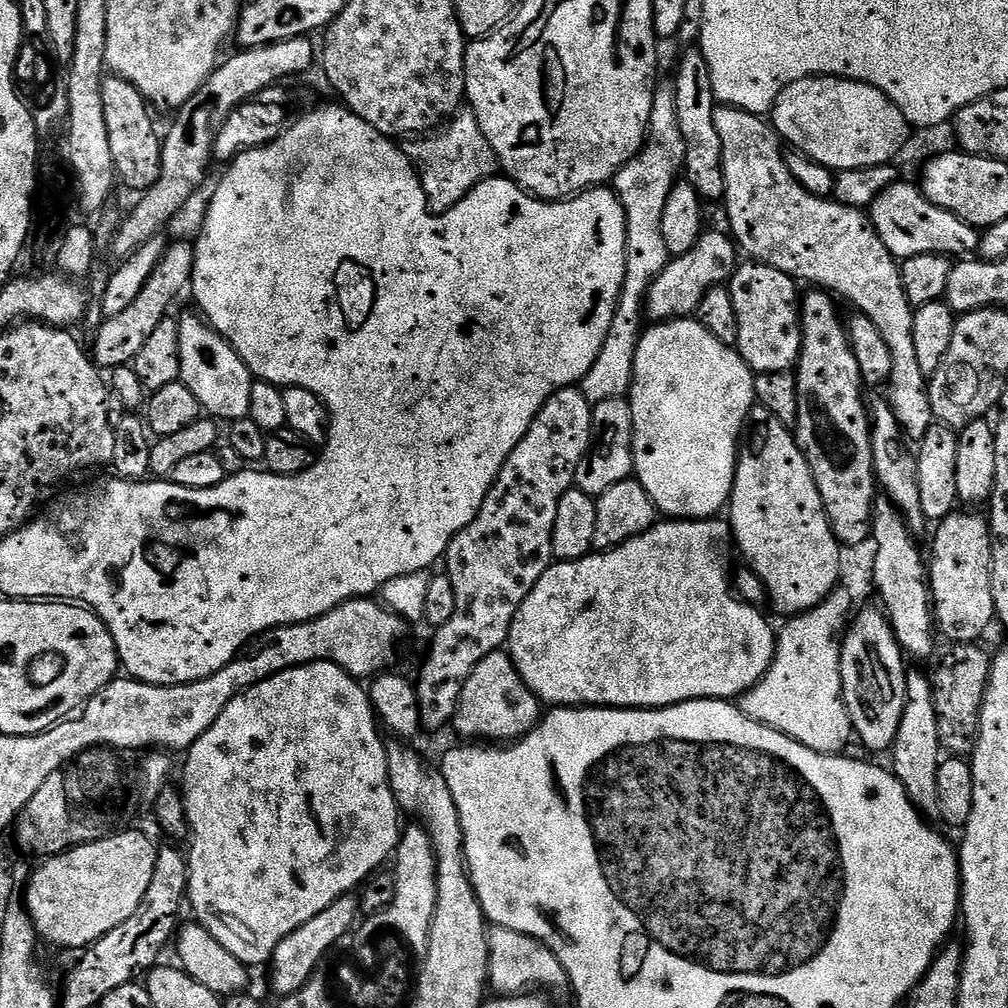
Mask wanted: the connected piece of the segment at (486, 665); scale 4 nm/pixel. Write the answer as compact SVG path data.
M501 650L486 654L486 658L474 666L474 674L466 678L466 686L462 686L451 727L468 740L518 742L523 736L532 733L541 719L542 705L539 698L530 690L530 686L526 686L526 682L522 682L522 674L518 674L512 657L507 651Z

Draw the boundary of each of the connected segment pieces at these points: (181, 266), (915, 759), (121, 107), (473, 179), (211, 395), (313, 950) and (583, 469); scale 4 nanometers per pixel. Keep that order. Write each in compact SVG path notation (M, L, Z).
M184 240L177 244L169 243L164 250L164 257L158 262L158 266L150 274L146 286L142 286L142 294L122 310L122 314L114 314L105 318L101 326L91 337L90 359L97 368L111 370L131 365L135 360L138 350L146 344L146 338L154 332L154 326L162 322L169 315L168 307L176 300L180 291L189 287L192 278L192 263L194 262L195 247Z
M915 668L909 669L907 676L907 700L904 703L902 720L890 749L891 771L906 790L912 805L928 820L940 817L937 796L937 766L942 759L942 749L938 738L938 720L934 711L933 688L929 675Z
M105 75L102 84L102 106L109 133L110 154L116 177L130 190L147 191L160 176L160 150L162 142L154 128L150 106L132 83L120 77Z
M461 111L435 134L413 139L411 144L410 156L420 173L420 185L424 188L428 207L437 214L458 206L458 202L462 202L462 198L466 198L474 186L497 175L498 161L494 150L490 142L486 142L486 136L482 134L471 111Z
M184 316L176 320L180 355L179 383L185 384L190 394L198 398L201 409L209 417L220 422L249 419L250 390L254 383L252 371L211 324L196 316Z
M349 894L335 900L326 910L322 910L322 914L314 914L314 918L310 918L310 922L298 926L298 930L294 930L294 934L286 934L286 938L282 938L282 942L278 942L270 961L272 988L277 992L277 997L283 998L302 990L304 985L317 975L319 968L316 967L323 962L324 955L352 927L352 931L357 927L358 919L356 920L356 916L359 917L360 915L359 899L355 895Z
M610 398L594 405L592 410L592 441L588 444L588 452L581 458L576 471L575 487L581 488L590 497L598 497L614 482L622 482L633 475L632 463L632 405L624 398Z

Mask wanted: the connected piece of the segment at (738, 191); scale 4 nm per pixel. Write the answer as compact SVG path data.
M720 106L717 107L713 120L714 129L722 142L725 180L722 205L728 211L727 227L732 239L743 251L745 248L752 255L749 257L753 261L774 266L797 282L805 280L806 283L812 284L808 286L835 294L841 301L849 300L855 311L861 312L863 316L870 318L870 322L874 322L874 326L878 326L882 339L890 350L892 369L886 385L887 402L894 410L894 418L898 418L903 435L909 441L920 441L934 422L934 417L928 393L929 377L925 376L922 366L918 366L914 346L916 314L902 286L900 264L896 257L890 254L890 250L886 250L878 230L872 225L869 213L839 204L835 198L815 196L807 192L794 178L794 174L790 174L785 153L780 153L781 141L767 119L741 108Z

